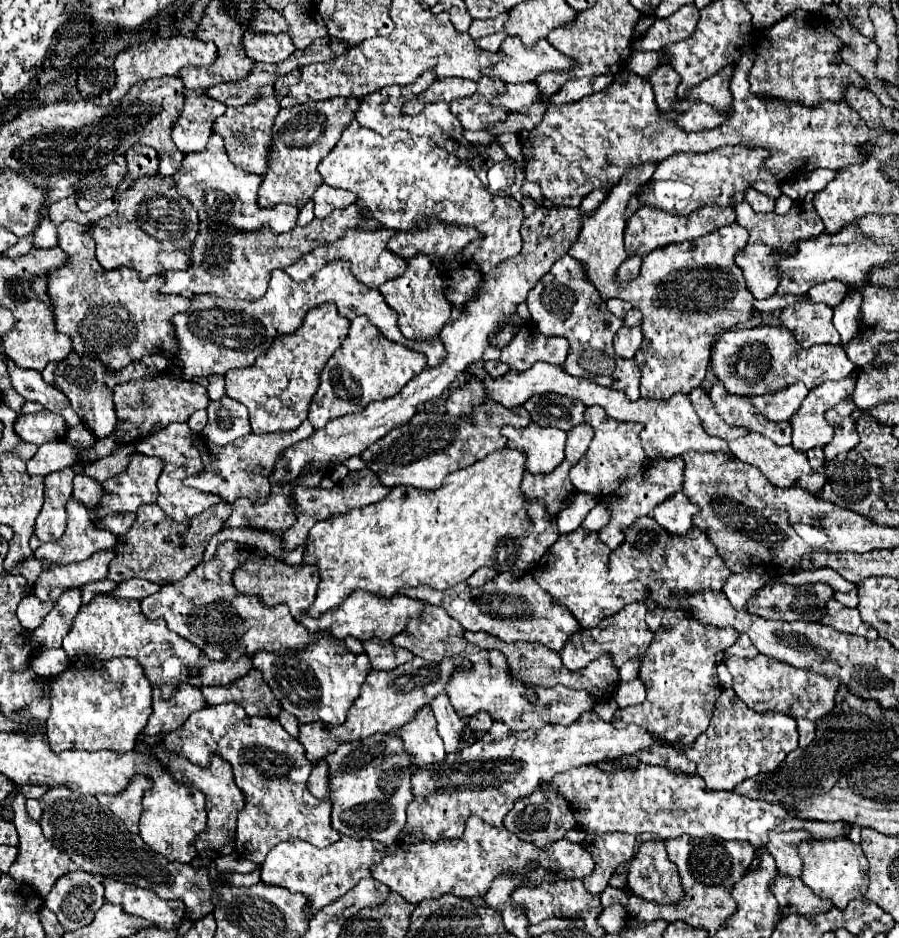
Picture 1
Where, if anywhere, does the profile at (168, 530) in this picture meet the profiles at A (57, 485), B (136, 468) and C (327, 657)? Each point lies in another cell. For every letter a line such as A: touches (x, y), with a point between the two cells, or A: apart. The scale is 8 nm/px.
A: apart
B: touches (143, 504)
C: apart

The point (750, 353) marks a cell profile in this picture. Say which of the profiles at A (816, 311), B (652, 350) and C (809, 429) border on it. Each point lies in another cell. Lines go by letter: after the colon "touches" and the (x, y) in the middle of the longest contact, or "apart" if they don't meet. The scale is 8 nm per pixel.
A: touches (805, 346)
B: touches (715, 342)
C: touches (828, 380)

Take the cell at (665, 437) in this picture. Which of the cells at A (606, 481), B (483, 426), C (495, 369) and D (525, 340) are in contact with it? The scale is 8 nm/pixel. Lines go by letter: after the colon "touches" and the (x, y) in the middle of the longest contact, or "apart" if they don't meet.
A: touches (625, 421)
B: touches (502, 405)
C: touches (490, 373)
D: touches (534, 364)

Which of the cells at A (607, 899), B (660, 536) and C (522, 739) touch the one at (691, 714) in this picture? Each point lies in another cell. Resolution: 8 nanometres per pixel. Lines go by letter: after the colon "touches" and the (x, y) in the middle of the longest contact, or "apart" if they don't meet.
A: apart
B: touches (668, 607)
C: touches (637, 750)

